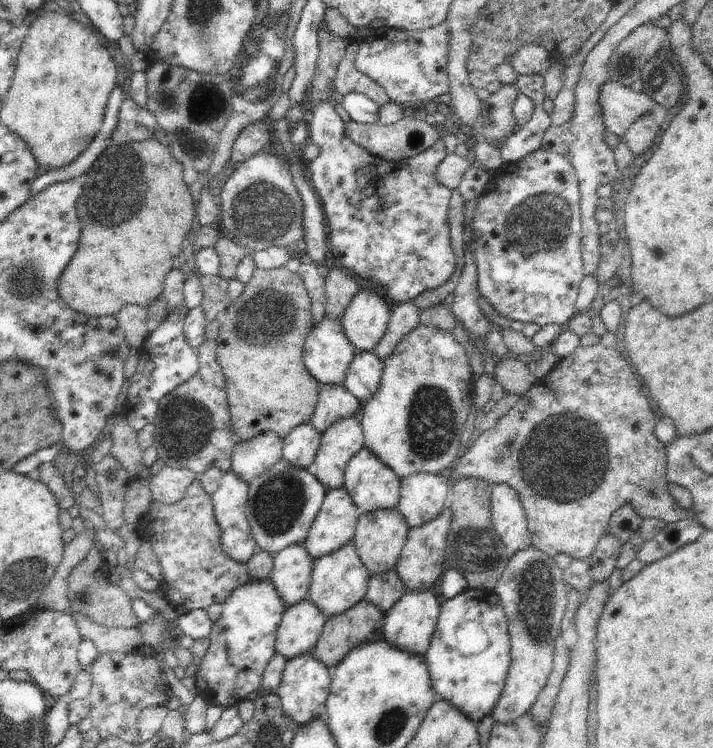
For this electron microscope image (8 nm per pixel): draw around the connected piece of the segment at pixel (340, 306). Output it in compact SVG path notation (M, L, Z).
M331 266L325 276L325 289L327 303L325 314L332 319L341 319L356 293L360 290L361 283L351 276L346 269Z

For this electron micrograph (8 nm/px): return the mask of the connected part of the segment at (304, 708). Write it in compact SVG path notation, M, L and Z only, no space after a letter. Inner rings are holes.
M312 646L312 649L308 652L290 658L286 662L280 686L273 691L274 694L280 696L284 714L292 718L293 722L296 722L297 728L312 722L318 716L324 716L325 704L329 695L332 675L323 662L314 658L314 649L315 646Z

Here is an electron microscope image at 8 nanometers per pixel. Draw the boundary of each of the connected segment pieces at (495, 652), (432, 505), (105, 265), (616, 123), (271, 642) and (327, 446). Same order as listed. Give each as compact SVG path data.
M468 588L463 593L460 593L454 598L448 599L443 603L439 612L439 619L437 620L435 632L431 638L429 649L425 654L425 663L427 664L429 670L432 688L435 690L435 701L448 701L453 707L456 707L462 714L465 714L476 724L478 724L486 715L491 714L494 707L497 705L497 702L500 700L501 692L504 690L505 680L511 663L511 642L507 616L505 610L503 609L503 604L495 591Z
M414 473L401 480L396 508L410 529L436 520L449 503L451 486L442 475Z
M154 135L137 143L109 146L100 154L100 158L92 164L92 168L88 170L88 180L86 180L82 194L80 194L76 203L76 210L81 224L79 247L68 266L61 272L57 282L59 295L71 309L91 317L117 315L126 305L140 305L147 308L161 296L165 287L165 278L174 269L175 258L182 252L184 245L192 236L191 226L192 222L194 222L196 204L193 202L189 187L182 177L184 167L173 156L171 146L162 144Z
M617 81L602 84L598 100L603 110L603 121L607 132L620 136L624 136L634 121L652 113L657 103L643 91L634 92L632 88L622 86Z
M249 580L242 586L236 586L232 590L224 603L222 603L222 614L216 622L212 624L209 635L210 648L202 659L200 669L195 675L197 693L204 698L208 705L217 707L237 706L242 700L245 700L248 694L256 692L261 686L261 680L270 660L276 654L275 644L277 638L277 629L282 621L284 610L287 610L286 602L280 598L276 586L270 580Z
M359 416L337 420L321 435L317 455L308 468L310 474L322 483L326 492L342 489L350 459L364 447Z

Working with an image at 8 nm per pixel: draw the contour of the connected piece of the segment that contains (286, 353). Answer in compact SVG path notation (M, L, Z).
M282 265L275 269L258 269L254 271L252 278L245 284L242 294L232 301L225 310L227 317L220 327L220 332L216 337L216 356L218 364L222 367L226 377L226 392L229 411L231 414L232 430L236 442L244 442L256 438L259 434L266 431L272 431L283 441L297 426L304 423L310 423L317 405L317 398L321 390L321 384L306 370L303 361L303 346L308 334L313 329L311 315L311 296L308 294L302 277L295 271L292 265Z

